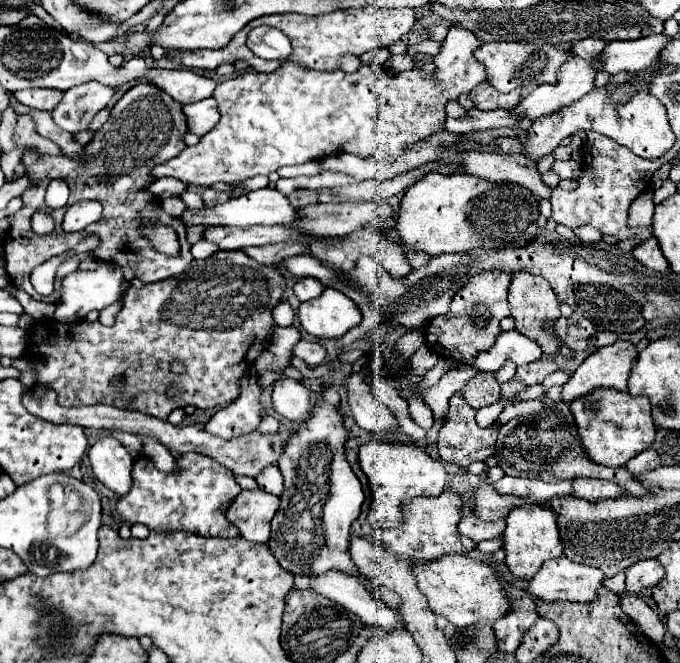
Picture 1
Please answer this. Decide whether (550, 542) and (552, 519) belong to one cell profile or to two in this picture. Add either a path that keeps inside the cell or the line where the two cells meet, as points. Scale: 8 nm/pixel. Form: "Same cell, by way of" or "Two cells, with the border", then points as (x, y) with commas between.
Same cell, by way of (552, 531)

